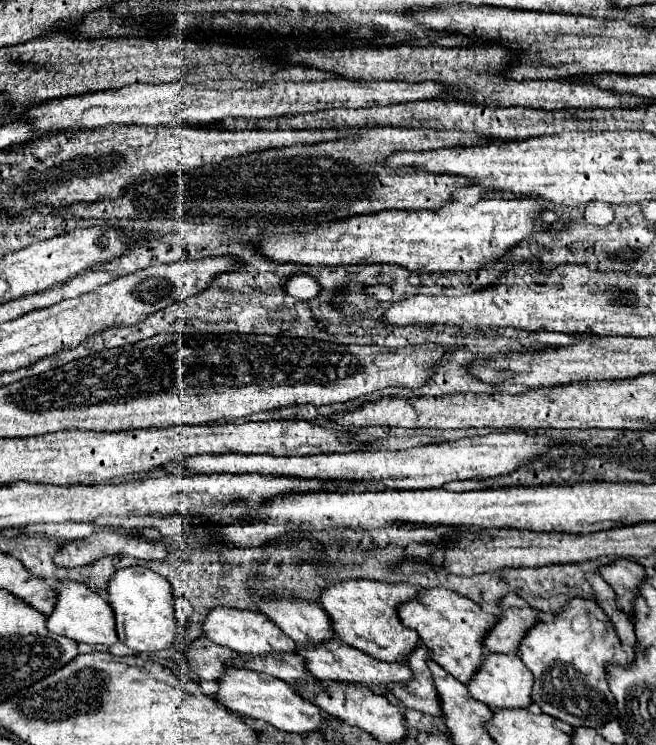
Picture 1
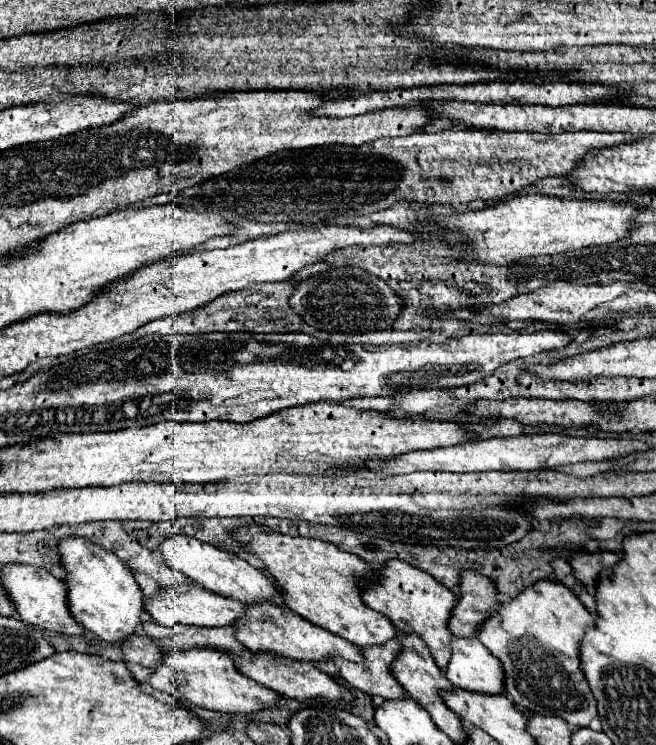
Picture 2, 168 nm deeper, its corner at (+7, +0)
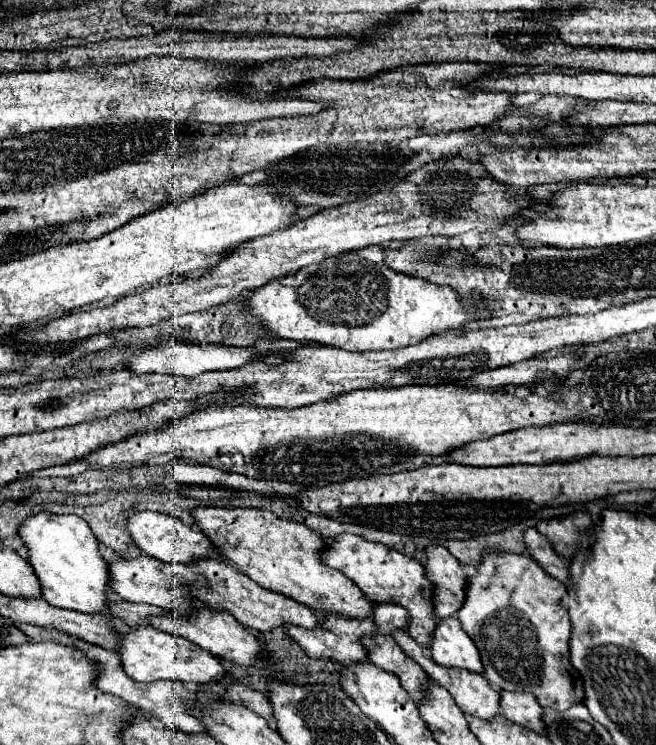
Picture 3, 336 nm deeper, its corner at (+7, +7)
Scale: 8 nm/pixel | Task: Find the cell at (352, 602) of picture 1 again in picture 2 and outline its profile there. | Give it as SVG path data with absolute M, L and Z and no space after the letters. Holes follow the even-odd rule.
M247 524L231 532L231 536L245 544L251 554L265 562L265 574L271 576L279 590L285 606L293 612L303 616L305 620L357 644L357 646L371 646L383 644L395 638L397 630L393 624L379 612L373 612L369 606L361 602L361 576L367 580L373 576L375 568L361 560L355 554L339 550L331 542L315 540L315 538L301 538L301 536L285 536L269 526L261 524Z

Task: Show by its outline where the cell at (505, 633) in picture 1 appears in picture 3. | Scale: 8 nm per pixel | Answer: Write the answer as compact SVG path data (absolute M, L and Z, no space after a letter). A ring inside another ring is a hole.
M429 545L425 549L427 553L427 575L435 583L435 617L445 619L455 615L463 601L465 601L465 591L469 587L469 577L459 563L445 547L441 545Z

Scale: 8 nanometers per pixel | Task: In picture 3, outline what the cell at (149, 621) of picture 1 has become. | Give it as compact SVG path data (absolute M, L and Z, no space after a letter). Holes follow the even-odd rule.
M39 513L21 525L19 537L29 549L29 563L41 579L47 603L87 615L109 611L109 563L101 555L97 537L81 517Z

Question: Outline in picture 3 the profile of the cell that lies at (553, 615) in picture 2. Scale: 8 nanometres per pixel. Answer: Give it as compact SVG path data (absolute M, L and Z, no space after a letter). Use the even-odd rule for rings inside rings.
M489 551L483 555L477 575L469 577L469 591L461 611L457 611L457 619L481 651L485 675L493 689L533 693L543 707L551 707L557 711L567 711L571 705L583 703L583 687L579 673L569 663L571 621L567 615L567 607L561 603L565 595L567 587L547 575L543 567L539 567L537 561L529 555Z

